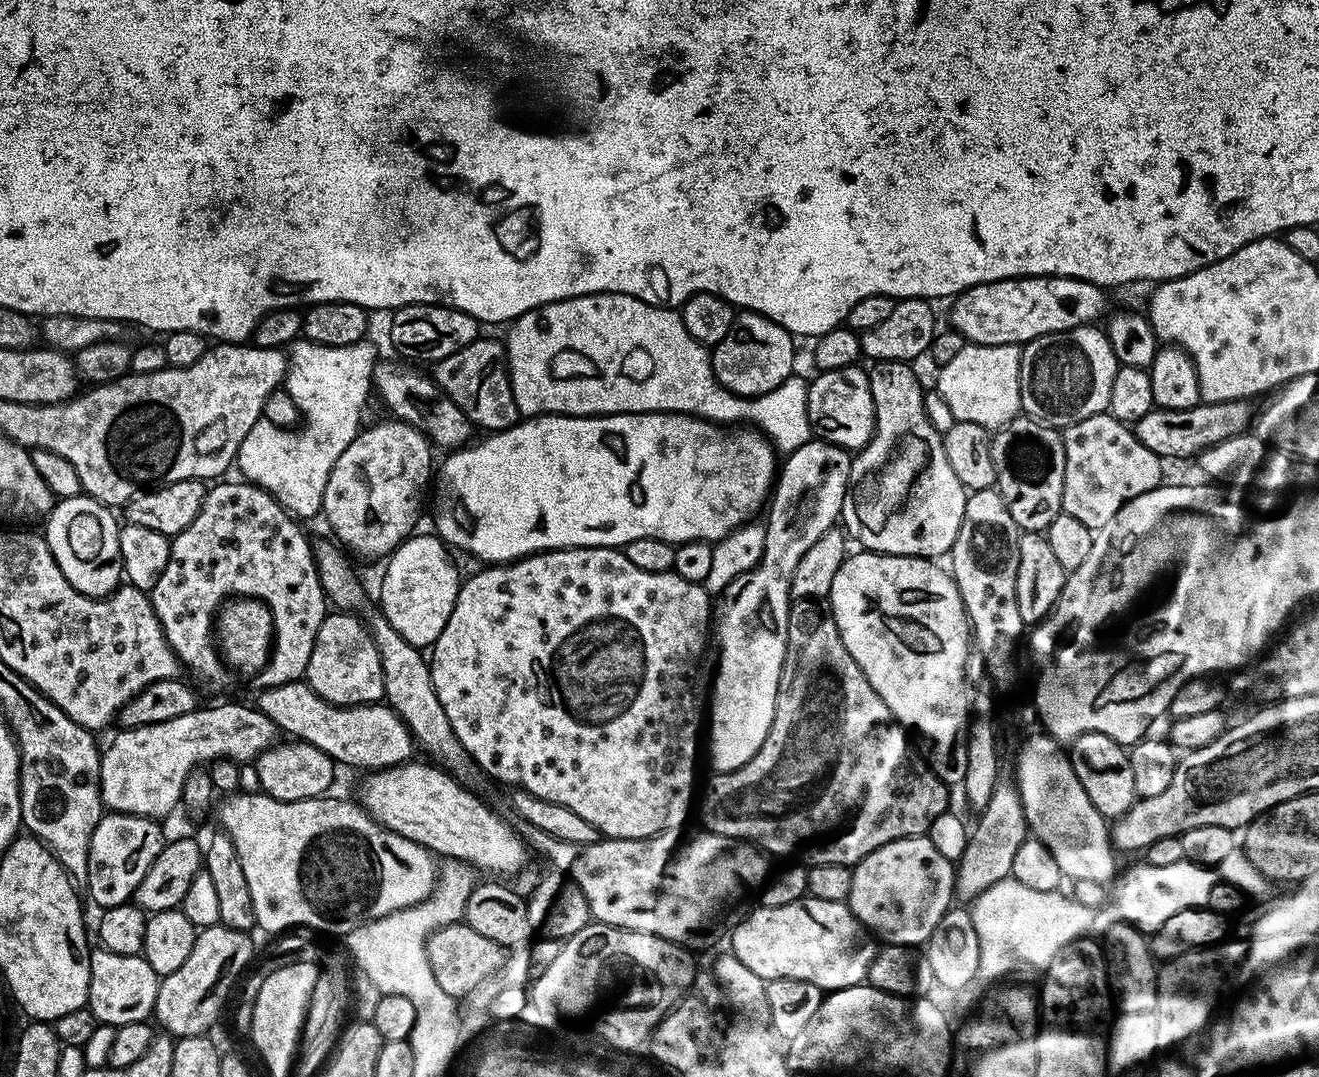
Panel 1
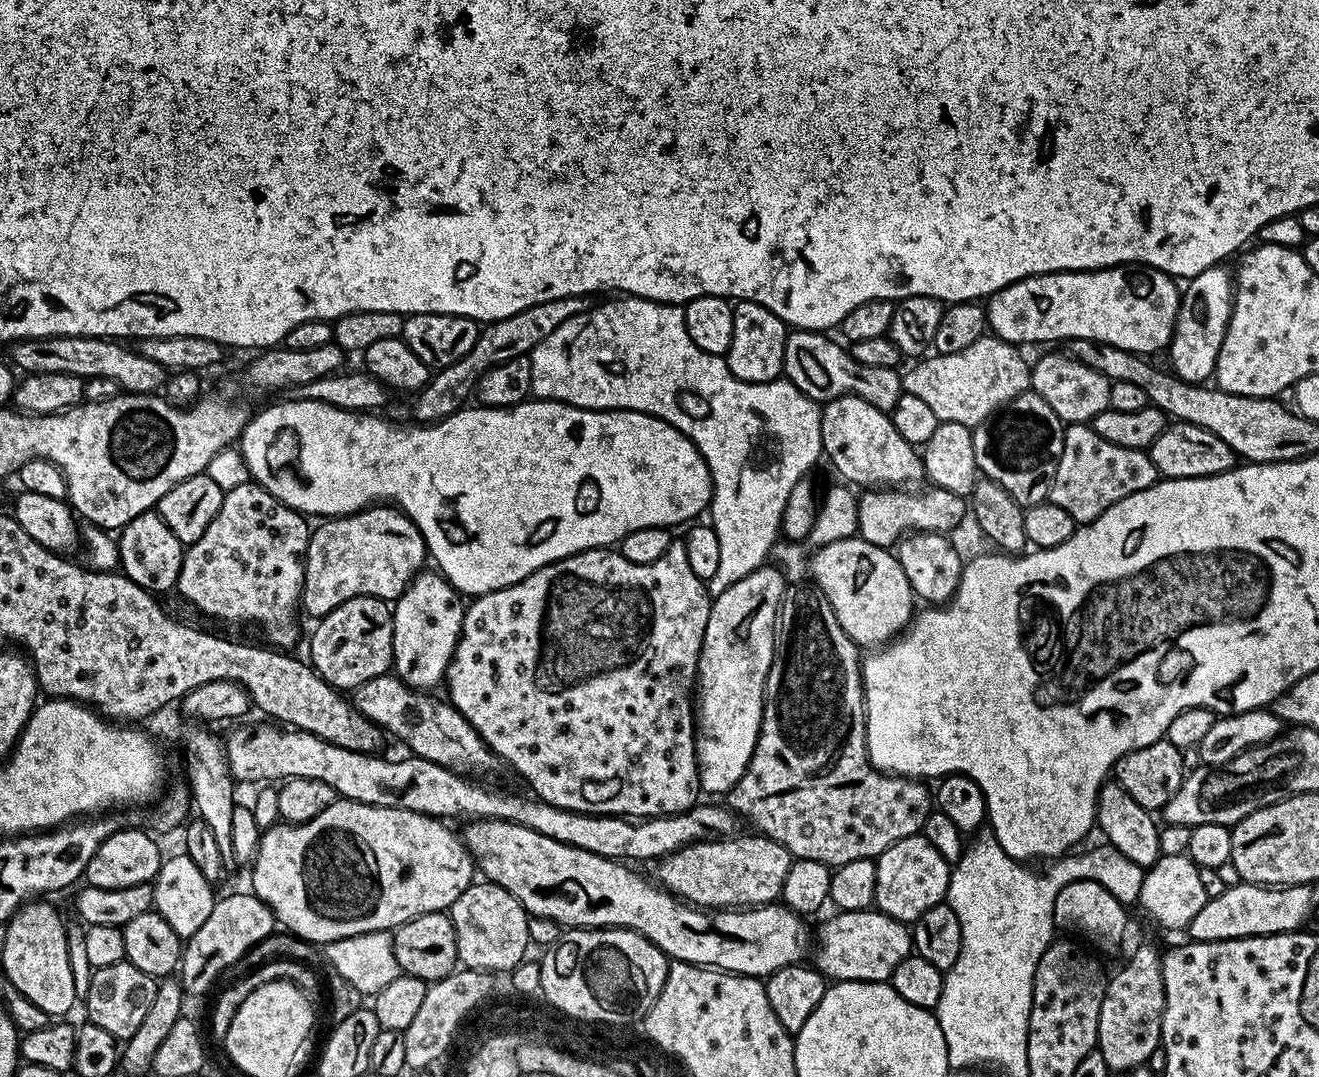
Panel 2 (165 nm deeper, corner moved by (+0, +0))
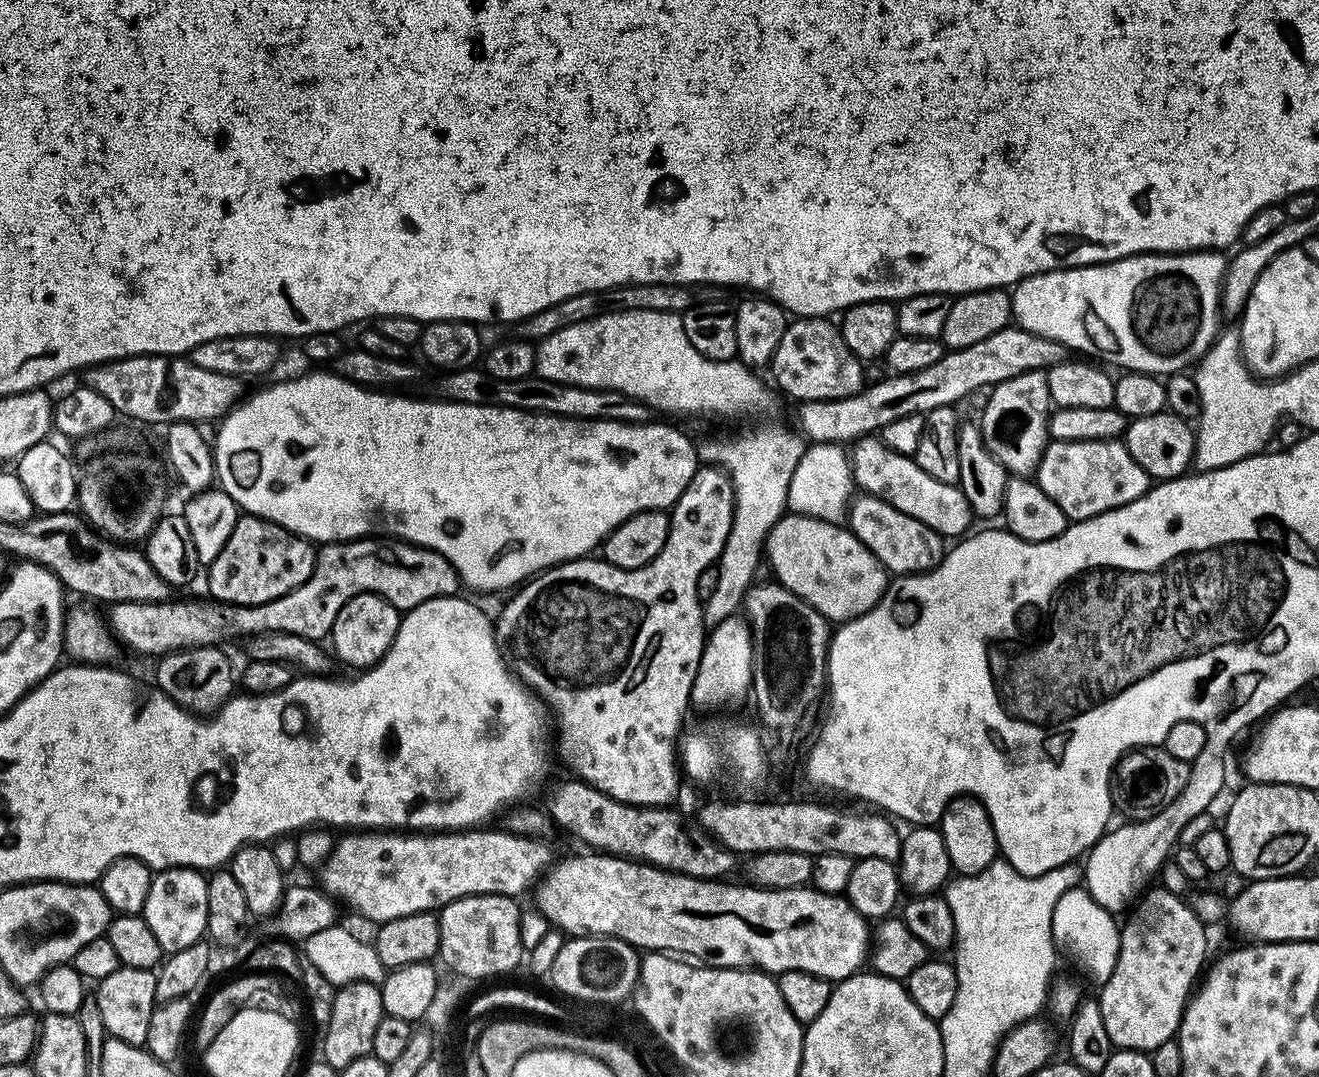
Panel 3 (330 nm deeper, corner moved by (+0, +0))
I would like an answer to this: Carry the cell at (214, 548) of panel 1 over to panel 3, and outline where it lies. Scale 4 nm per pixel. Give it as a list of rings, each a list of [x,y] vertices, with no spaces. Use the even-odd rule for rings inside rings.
[[[242,514],[230,533],[230,538],[226,541],[226,546],[222,546],[218,558],[214,558],[212,564],[207,565],[208,572],[208,592],[207,595],[213,601],[222,604],[265,604],[274,602],[274,598],[282,598],[282,594],[290,594],[314,570],[317,549],[313,541],[304,539],[303,536],[296,536],[290,530],[278,526],[269,520],[263,520],[261,516],[250,516]]]

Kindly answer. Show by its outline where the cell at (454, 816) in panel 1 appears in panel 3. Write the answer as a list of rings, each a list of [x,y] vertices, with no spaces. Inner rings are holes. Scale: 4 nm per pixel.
[[[588,854],[592,856],[568,856],[565,860],[560,861],[560,859],[546,872],[543,878],[537,883],[534,889],[534,895],[536,895],[536,900],[534,900],[535,907],[540,909],[540,913],[548,919],[549,925],[553,929],[559,930],[569,937],[574,936],[613,936],[619,940],[624,940],[627,944],[631,944],[633,948],[637,950],[651,950],[654,952],[667,952],[669,954],[679,954],[684,958],[691,958],[696,962],[703,962],[705,965],[711,966],[713,968],[746,968],[749,970],[759,970],[761,972],[767,972],[769,974],[779,974],[781,972],[789,972],[790,970],[802,970],[803,972],[809,972],[810,974],[818,974],[822,978],[833,982],[839,982],[845,980],[847,976],[857,975],[861,971],[860,968],[870,956],[870,924],[869,921],[864,919],[862,914],[858,914],[854,910],[854,906],[850,906],[850,902],[843,895],[835,896],[834,894],[826,894],[825,892],[820,892],[818,889],[811,886],[805,886],[803,888],[758,888],[755,886],[749,886],[747,883],[741,882],[741,884],[724,884],[728,882],[721,882],[720,880],[699,880],[693,876],[683,876],[681,872],[667,872],[665,868],[656,868],[652,864],[645,864],[639,860],[630,860],[622,856],[610,856],[607,854]]]

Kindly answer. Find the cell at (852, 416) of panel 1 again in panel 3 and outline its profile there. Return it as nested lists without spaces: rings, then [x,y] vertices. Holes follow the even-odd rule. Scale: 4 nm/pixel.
[[[875,435],[865,436],[863,440],[855,441],[851,445],[850,461],[855,487],[861,493],[868,493],[889,503],[903,514],[908,514],[910,518],[932,528],[941,537],[960,538],[973,527],[972,507],[968,505],[957,485],[943,484],[938,482],[938,478],[930,478],[926,470],[916,465],[913,457],[890,450]]]

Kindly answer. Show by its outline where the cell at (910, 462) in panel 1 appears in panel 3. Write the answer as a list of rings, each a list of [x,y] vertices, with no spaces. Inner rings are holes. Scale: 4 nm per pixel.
[[[796,318],[782,334],[782,342],[778,342],[778,350],[772,356],[770,371],[776,375],[775,387],[793,396],[796,402],[805,400],[837,400],[853,396],[865,387],[865,365],[846,346],[839,327],[828,318]]]

